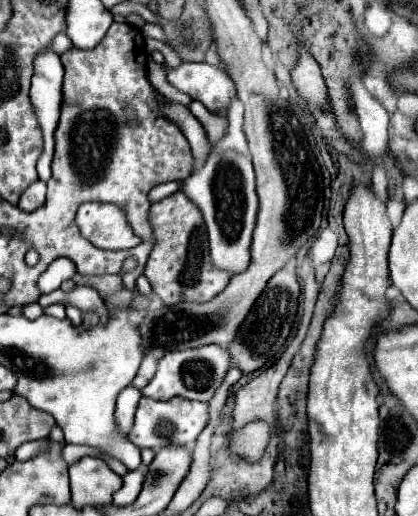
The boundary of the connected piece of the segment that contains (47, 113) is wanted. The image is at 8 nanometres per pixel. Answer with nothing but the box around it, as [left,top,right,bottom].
[29,50,63,182]

